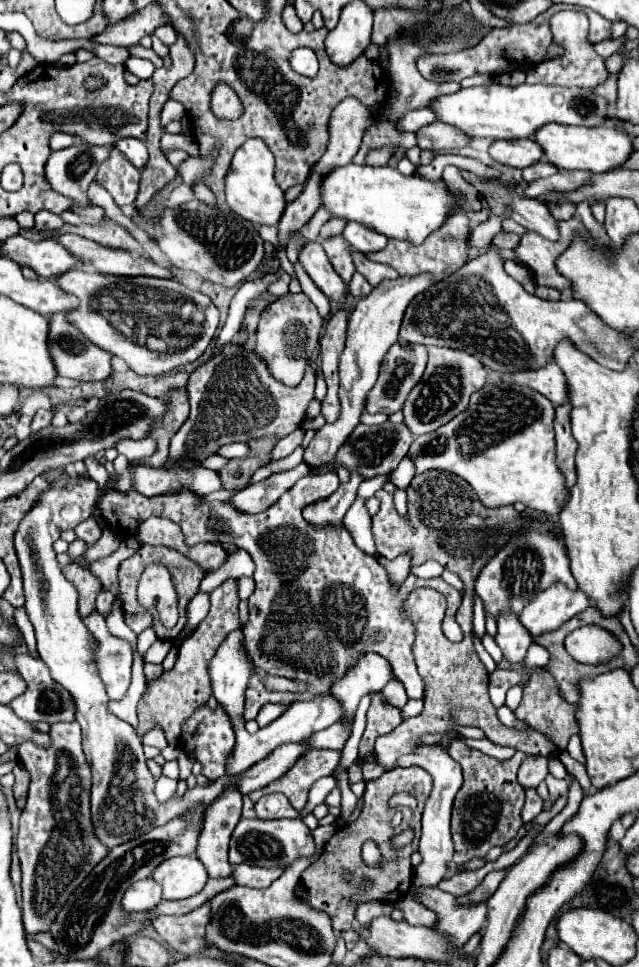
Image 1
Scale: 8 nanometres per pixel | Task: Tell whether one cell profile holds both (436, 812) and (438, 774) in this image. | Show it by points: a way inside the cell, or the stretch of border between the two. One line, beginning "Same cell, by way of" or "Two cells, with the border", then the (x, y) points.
Same cell, by way of (436, 793)

